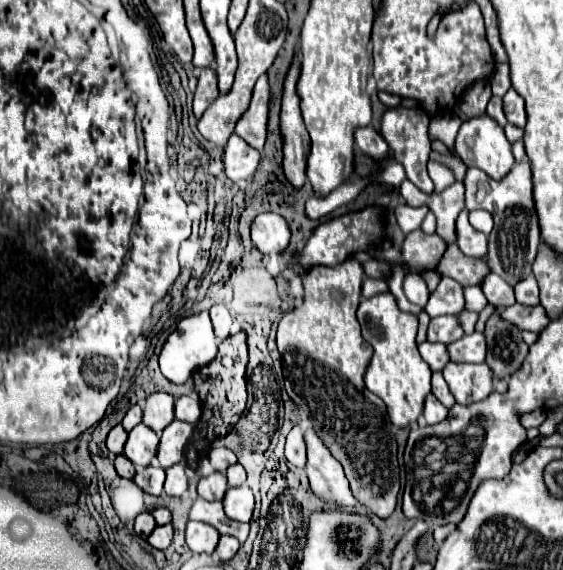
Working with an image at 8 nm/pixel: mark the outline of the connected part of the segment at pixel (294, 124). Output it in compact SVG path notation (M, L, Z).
M294 60L286 76L280 128L284 136L284 174L294 188L302 188L306 182L306 160L310 152L310 136L304 128L302 114L298 108L296 78L298 78L298 60Z

